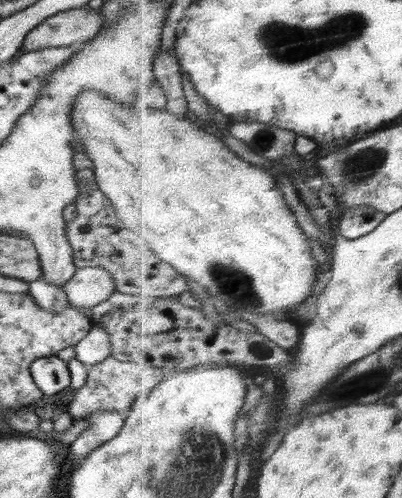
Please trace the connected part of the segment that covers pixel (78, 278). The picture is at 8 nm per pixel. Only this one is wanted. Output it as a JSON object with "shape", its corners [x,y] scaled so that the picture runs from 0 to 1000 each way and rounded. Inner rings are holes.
{"shape":[[[206,536],[189,542],[154,580],[177,616],[219,624],[271,600],[286,584],[286,566],[269,544],[249,536]]]}

